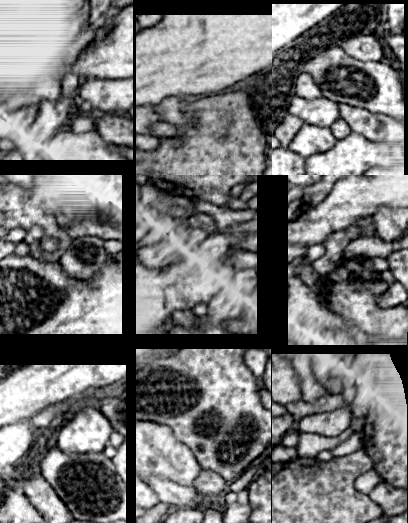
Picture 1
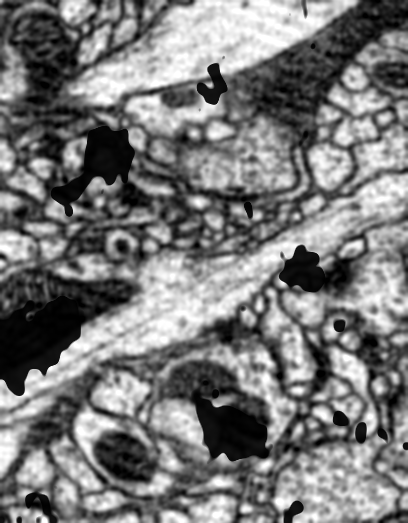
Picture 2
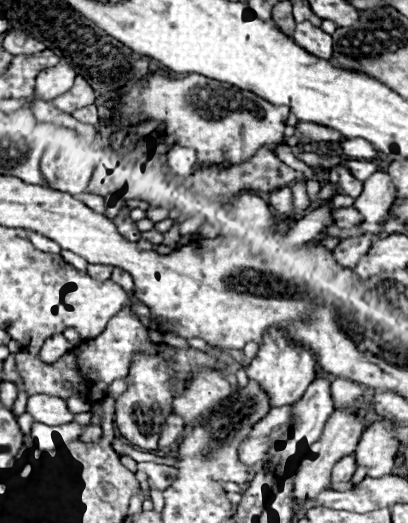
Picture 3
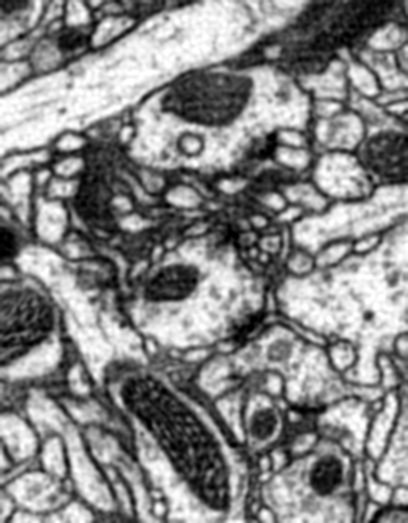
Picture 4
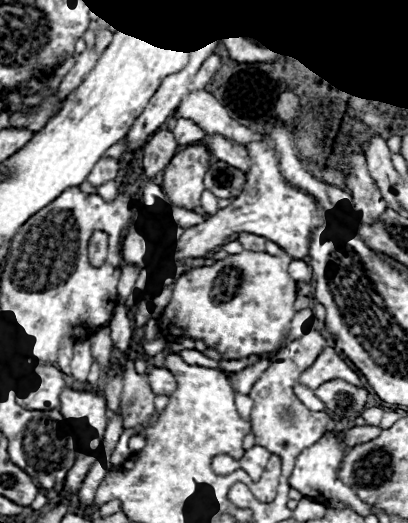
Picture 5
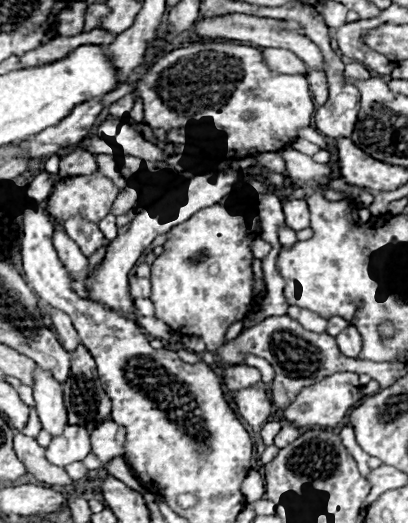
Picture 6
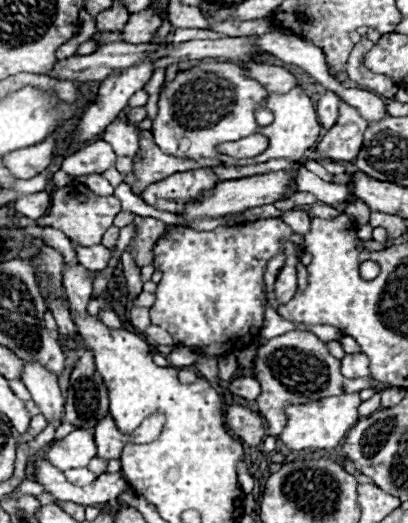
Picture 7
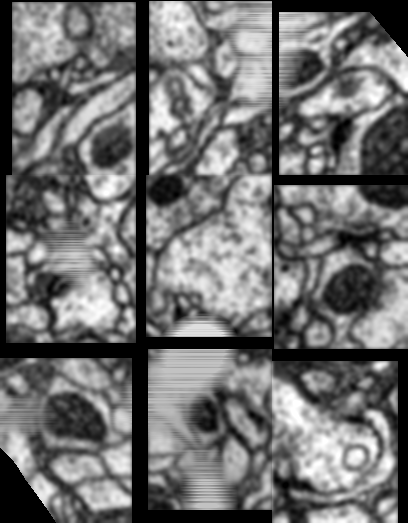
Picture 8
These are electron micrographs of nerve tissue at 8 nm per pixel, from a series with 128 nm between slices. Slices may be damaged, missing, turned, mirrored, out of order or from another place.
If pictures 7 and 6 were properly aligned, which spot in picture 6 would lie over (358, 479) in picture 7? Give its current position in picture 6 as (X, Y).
(360, 459)

